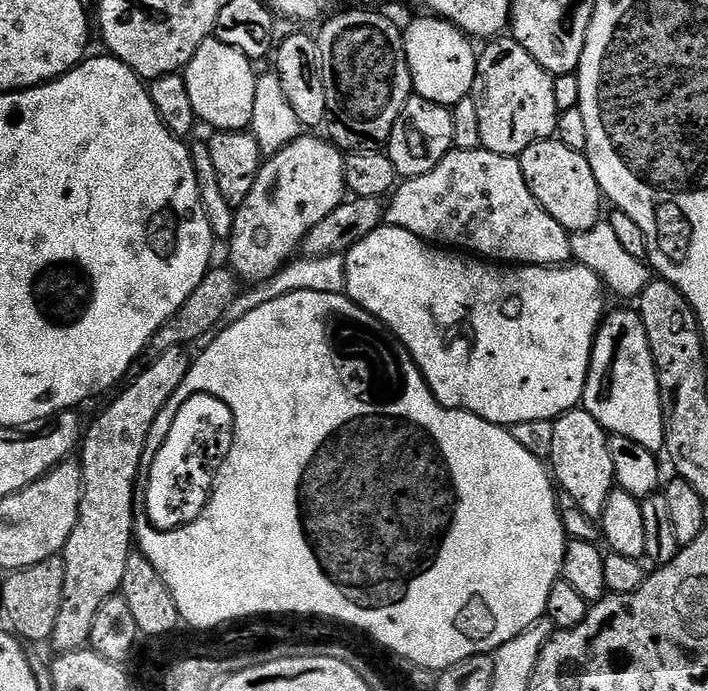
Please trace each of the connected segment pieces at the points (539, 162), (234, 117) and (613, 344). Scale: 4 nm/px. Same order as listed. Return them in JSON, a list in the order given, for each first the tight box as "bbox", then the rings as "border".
[{"bbox":[519,138,602,233],"border":[[[559,138],[534,142],[519,157],[522,166],[522,178],[526,178],[526,186],[530,186],[530,194],[562,226],[568,233],[585,232],[601,223],[600,204],[602,193],[594,178],[594,170],[590,166],[587,155],[578,150],[570,150]]]},{"bbox":[182,38,258,132],"border":[[[209,38],[198,46],[194,58],[182,75],[186,90],[190,90],[190,102],[194,105],[197,121],[209,124],[218,132],[243,132],[254,118],[254,90],[258,75],[253,61],[246,54],[226,46],[222,41]]]},{"bbox":[582,306,664,454],"border":[[[620,306],[617,312],[609,311],[600,321],[600,329],[596,332],[596,340],[592,344],[592,361],[588,367],[588,377],[584,387],[582,406],[604,431],[612,436],[630,438],[630,442],[638,442],[638,446],[646,446],[646,450],[660,454],[664,452],[664,407],[660,397],[660,383],[656,373],[656,363],[650,350],[650,342],[646,338],[646,326],[642,326],[639,311]]]}]

